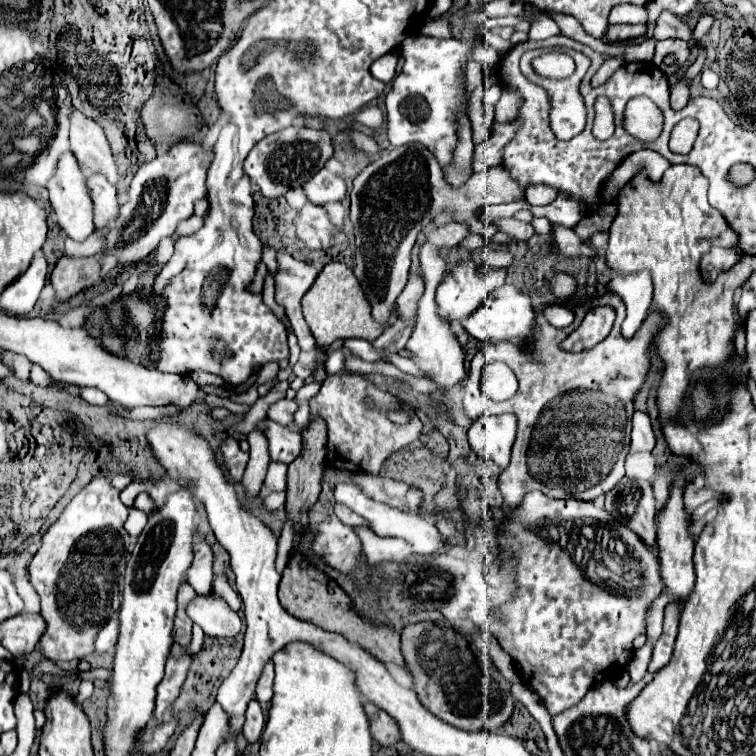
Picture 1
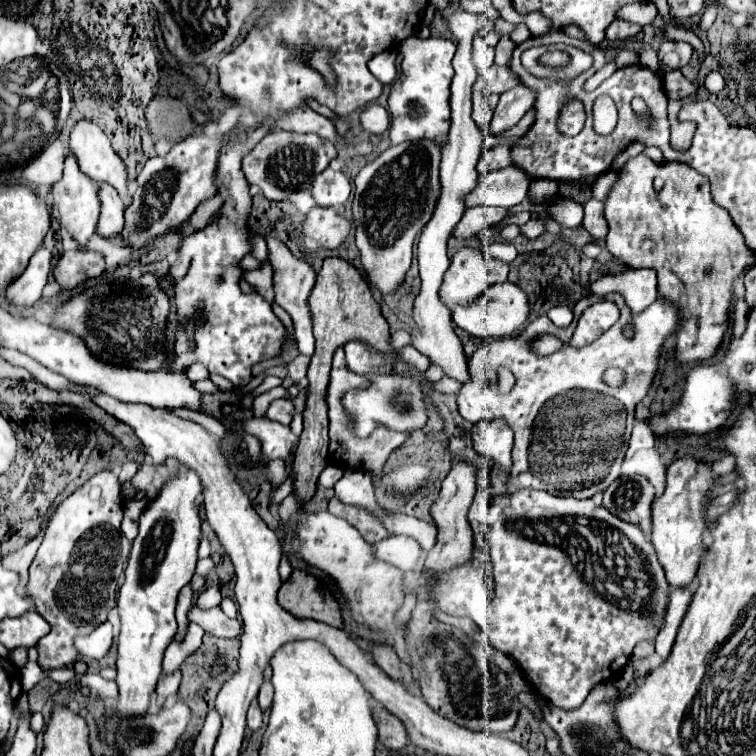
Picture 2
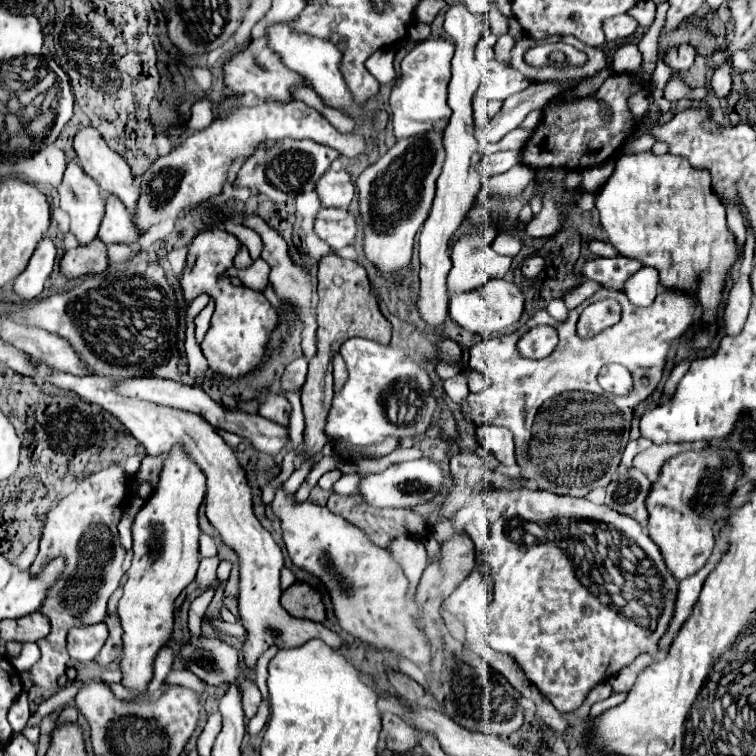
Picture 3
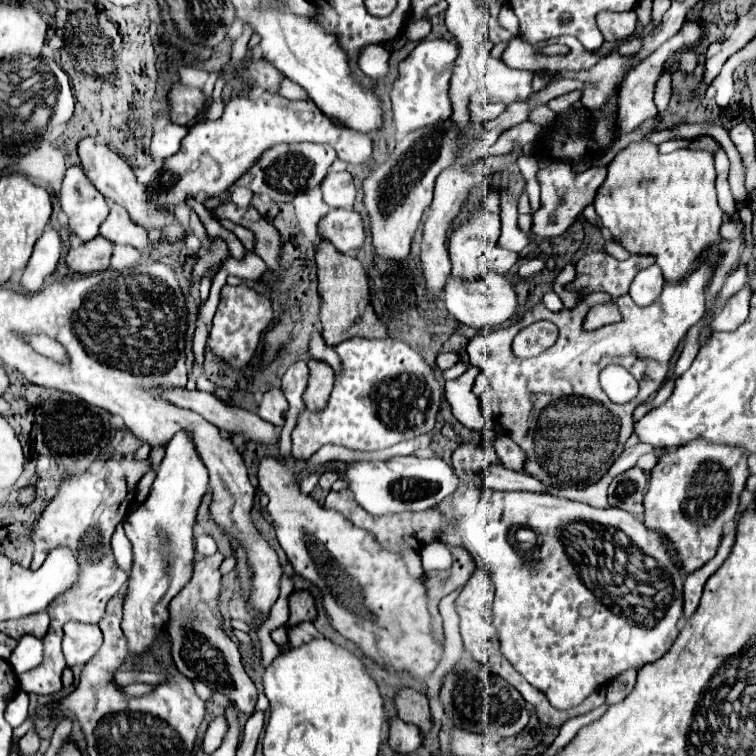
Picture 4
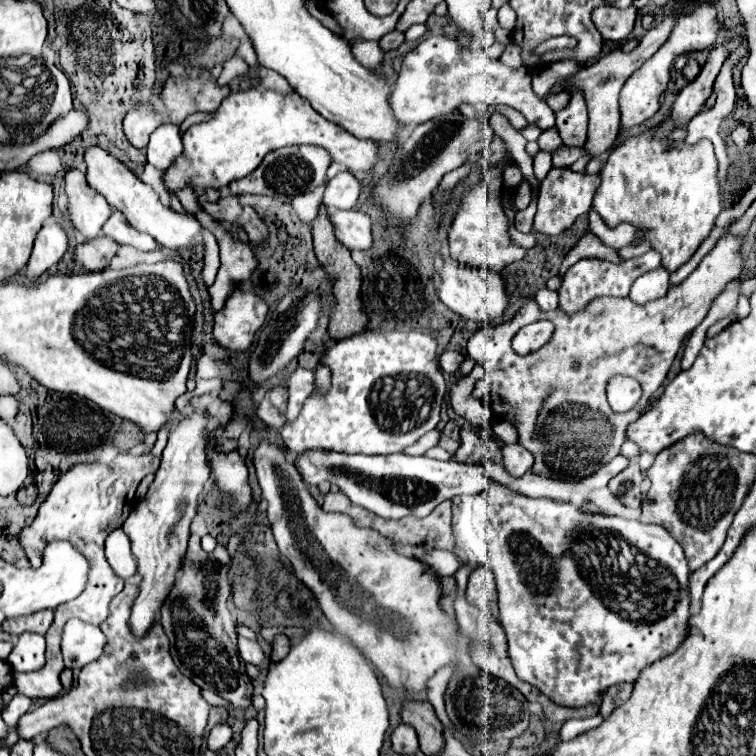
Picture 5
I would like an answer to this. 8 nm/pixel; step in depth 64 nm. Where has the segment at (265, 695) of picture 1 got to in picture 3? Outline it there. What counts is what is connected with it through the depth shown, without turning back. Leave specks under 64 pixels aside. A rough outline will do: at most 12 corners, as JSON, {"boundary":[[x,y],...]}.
{"boundary":[[262,700],[258,714],[248,722],[248,732],[258,734],[270,714],[268,700]]}

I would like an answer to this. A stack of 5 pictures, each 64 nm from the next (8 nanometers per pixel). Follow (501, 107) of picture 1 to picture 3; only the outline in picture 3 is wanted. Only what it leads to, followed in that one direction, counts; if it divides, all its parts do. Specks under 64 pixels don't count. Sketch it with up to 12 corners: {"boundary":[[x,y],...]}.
{"boundary":[[530,84],[508,96],[484,134],[498,142],[532,110],[558,96],[558,84]]}

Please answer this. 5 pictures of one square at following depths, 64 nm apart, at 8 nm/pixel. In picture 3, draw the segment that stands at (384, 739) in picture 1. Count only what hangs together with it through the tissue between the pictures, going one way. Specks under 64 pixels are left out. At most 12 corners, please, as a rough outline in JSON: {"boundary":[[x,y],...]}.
{"boundary":[[382,712],[386,746],[404,754],[418,742],[418,732],[398,714]]}

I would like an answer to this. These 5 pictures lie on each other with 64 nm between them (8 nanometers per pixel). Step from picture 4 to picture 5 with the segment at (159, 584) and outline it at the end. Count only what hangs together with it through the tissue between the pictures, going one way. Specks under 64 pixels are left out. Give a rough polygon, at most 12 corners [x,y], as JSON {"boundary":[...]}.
{"boundary":[[206,414],[170,432],[122,524],[140,576],[128,628],[148,634],[210,478]]}

